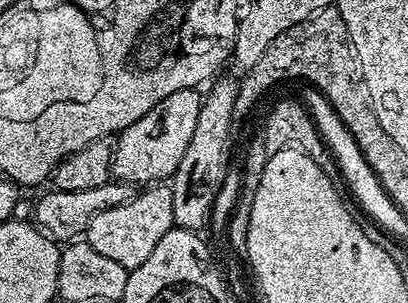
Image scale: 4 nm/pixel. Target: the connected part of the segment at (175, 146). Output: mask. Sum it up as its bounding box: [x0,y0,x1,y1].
[111,88,201,186]

